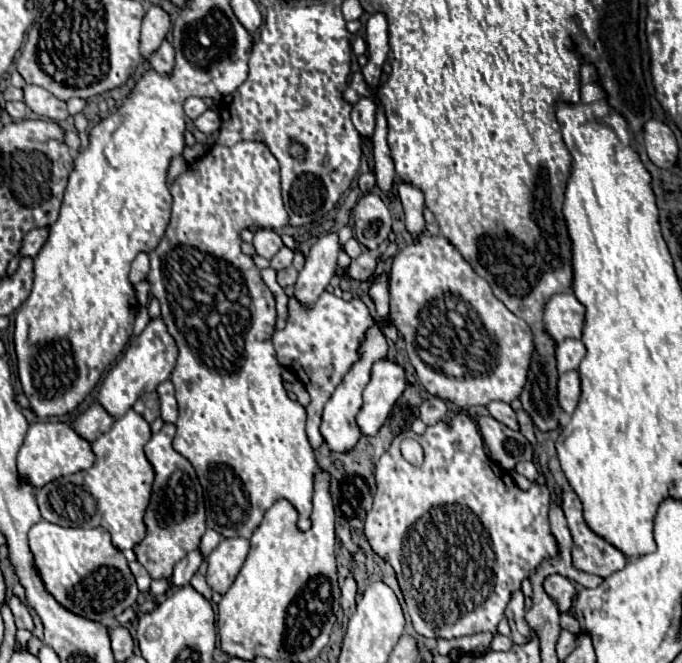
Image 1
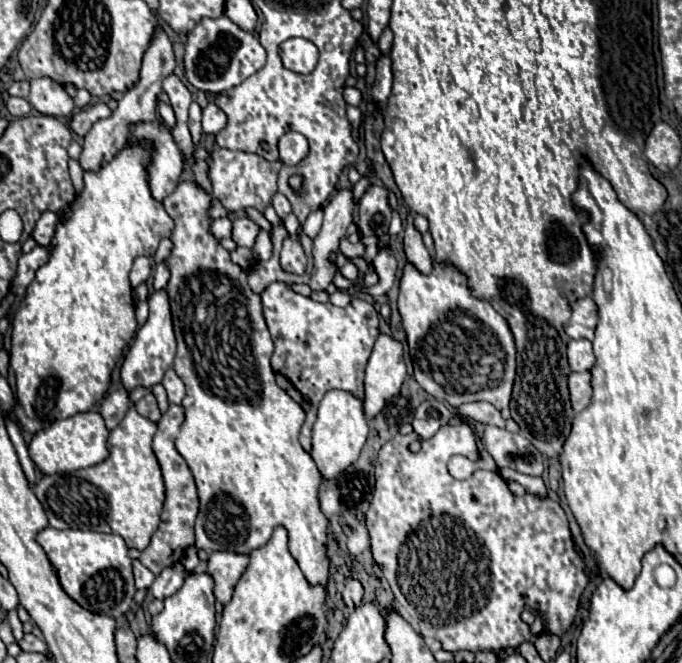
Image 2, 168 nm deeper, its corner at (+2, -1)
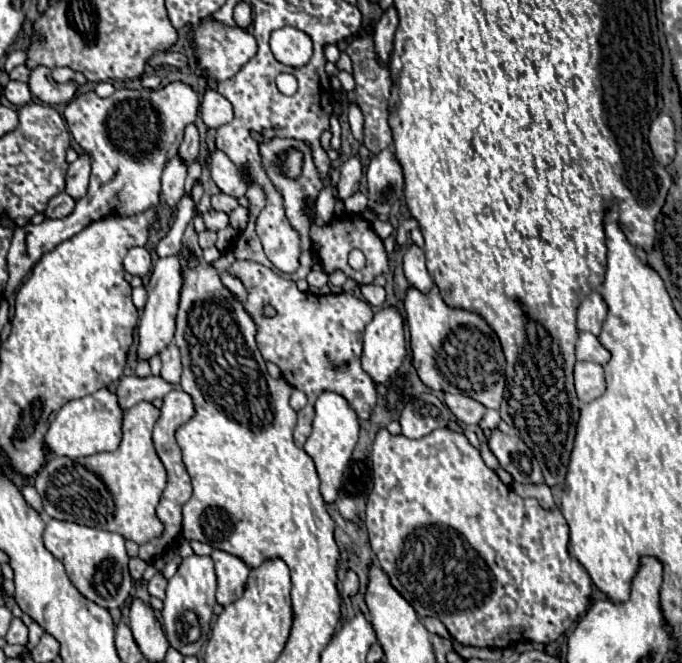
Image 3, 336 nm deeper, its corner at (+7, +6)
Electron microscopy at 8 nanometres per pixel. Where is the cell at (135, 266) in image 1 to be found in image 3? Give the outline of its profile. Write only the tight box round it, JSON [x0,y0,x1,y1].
[124,247,152,277]

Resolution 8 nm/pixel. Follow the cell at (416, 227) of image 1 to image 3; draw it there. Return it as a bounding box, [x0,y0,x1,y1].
[404,243,434,293]

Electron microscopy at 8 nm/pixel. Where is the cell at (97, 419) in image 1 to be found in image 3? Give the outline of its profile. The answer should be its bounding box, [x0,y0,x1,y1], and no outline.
[116,375,176,409]

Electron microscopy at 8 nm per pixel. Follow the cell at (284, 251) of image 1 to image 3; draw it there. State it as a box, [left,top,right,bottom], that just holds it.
[229,207,248,231]

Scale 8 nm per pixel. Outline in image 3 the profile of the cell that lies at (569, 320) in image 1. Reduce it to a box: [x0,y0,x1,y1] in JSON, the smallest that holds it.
[578,291,608,335]

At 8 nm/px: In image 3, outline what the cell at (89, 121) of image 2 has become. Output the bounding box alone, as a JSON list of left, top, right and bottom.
[4,81,198,299]

